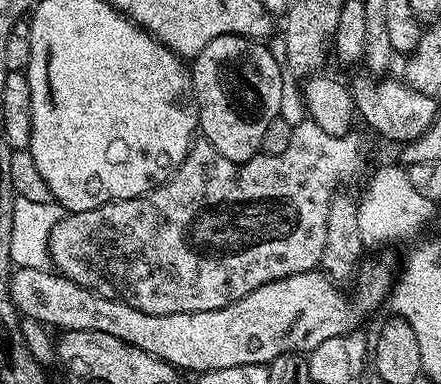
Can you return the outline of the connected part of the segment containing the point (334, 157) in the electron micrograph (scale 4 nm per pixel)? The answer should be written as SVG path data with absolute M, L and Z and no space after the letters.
M304 118L293 127L290 146L282 150L282 154L265 156L257 154L250 157L245 164L234 162L230 158L222 158L214 146L200 138L193 143L186 158L173 172L172 177L146 194L135 196L129 200L111 200L109 204L98 206L85 212L68 212L54 225L48 235L48 259L51 267L65 276L67 280L78 282L87 288L93 288L103 296L113 296L115 300L126 302L146 314L178 314L179 312L201 312L202 310L218 310L222 306L230 306L238 302L246 294L258 290L258 286L266 286L266 282L274 282L278 278L290 278L294 274L311 272L322 258L322 246L326 246L326 218L330 214L330 202L337 195L339 184L348 184L364 168L364 140L356 130L345 136L326 134L322 126Z

